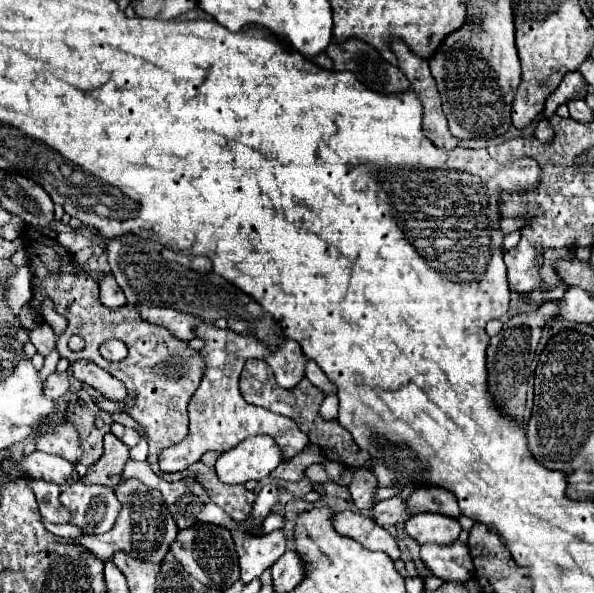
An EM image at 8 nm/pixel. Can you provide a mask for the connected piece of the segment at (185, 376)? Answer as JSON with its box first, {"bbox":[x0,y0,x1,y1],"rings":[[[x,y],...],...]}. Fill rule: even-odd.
{"bbox":[21,227,255,521],"rings":[[[27,227],[21,233],[23,241],[25,241],[25,249],[29,253],[31,259],[31,269],[33,269],[33,299],[31,305],[37,309],[41,295],[47,295],[53,299],[53,305],[57,309],[57,313],[61,313],[67,321],[69,327],[67,331],[57,339],[57,351],[61,357],[67,357],[69,361],[93,361],[95,365],[99,365],[101,369],[109,371],[113,377],[117,377],[119,381],[125,383],[127,391],[135,393],[135,399],[125,399],[125,407],[127,413],[145,427],[145,435],[149,441],[149,457],[147,463],[151,465],[151,469],[155,471],[155,475],[159,475],[165,481],[179,481],[183,477],[199,477],[199,481],[207,487],[209,497],[215,505],[219,505],[225,513],[229,513],[235,521],[247,519],[247,513],[251,511],[251,503],[255,501],[255,493],[247,491],[245,485],[227,485],[221,483],[217,477],[217,471],[213,467],[203,465],[201,461],[193,463],[191,467],[187,467],[185,471],[179,473],[163,473],[157,465],[157,455],[161,449],[171,447],[175,443],[179,443],[187,433],[189,433],[189,419],[187,419],[187,403],[191,399],[191,395],[195,393],[199,379],[201,379],[201,371],[203,371],[203,359],[199,359],[199,353],[189,349],[185,341],[173,337],[165,327],[159,325],[151,325],[145,323],[139,313],[131,307],[121,307],[119,311],[111,311],[107,307],[103,307],[103,303],[99,301],[99,285],[93,279],[85,279],[85,273],[81,271],[81,275],[73,275],[73,255],[69,251],[65,251],[57,241],[39,235],[37,231],[29,231]],[[71,335],[79,335],[85,339],[85,347],[81,351],[71,351],[67,341]],[[107,339],[119,339],[129,347],[129,355],[119,361],[107,361],[101,357],[99,353],[99,345]]]}

